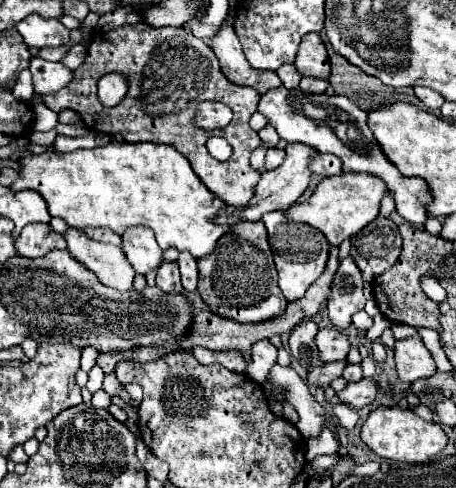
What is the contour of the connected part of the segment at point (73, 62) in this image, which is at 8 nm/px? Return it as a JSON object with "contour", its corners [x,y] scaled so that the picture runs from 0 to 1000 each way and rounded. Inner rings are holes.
{"contour":[[[169,90],[149,105],[134,127],[151,141],[164,143],[182,129],[189,113],[191,100],[180,90]]]}

